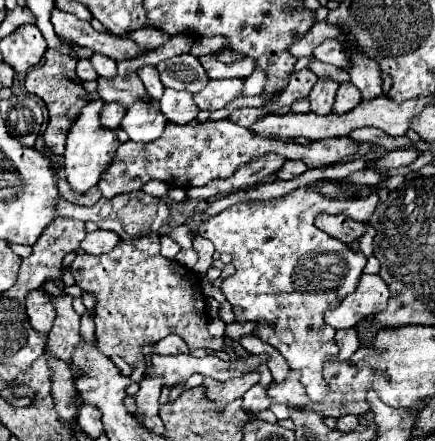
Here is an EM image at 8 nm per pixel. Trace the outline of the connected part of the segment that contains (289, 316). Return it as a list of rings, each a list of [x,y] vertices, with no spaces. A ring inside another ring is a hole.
[[[361,186],[361,188],[365,188],[365,196],[357,196],[357,200],[329,200],[321,196],[321,192],[305,192],[305,188],[297,188],[269,202],[235,204],[223,210],[223,214],[209,218],[197,230],[199,236],[209,238],[215,244],[215,250],[229,252],[233,256],[233,266],[237,272],[231,278],[223,280],[221,290],[233,306],[235,320],[259,324],[255,336],[277,348],[281,356],[287,360],[287,364],[301,374],[301,384],[305,386],[307,396],[311,400],[323,400],[329,394],[321,370],[325,358],[335,358],[339,352],[333,338],[335,330],[325,326],[323,322],[325,308],[327,310],[337,308],[337,304],[341,304],[341,300],[355,290],[367,262],[367,258],[361,252],[353,252],[341,240],[335,240],[329,234],[321,232],[315,226],[315,218],[321,212],[325,212],[325,214],[344,214],[359,222],[367,223],[379,202],[379,196],[377,192],[373,192],[373,186]]]

